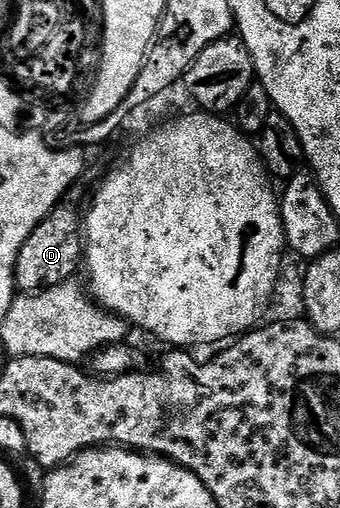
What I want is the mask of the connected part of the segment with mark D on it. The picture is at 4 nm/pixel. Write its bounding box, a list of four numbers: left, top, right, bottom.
[16,202,84,294]

